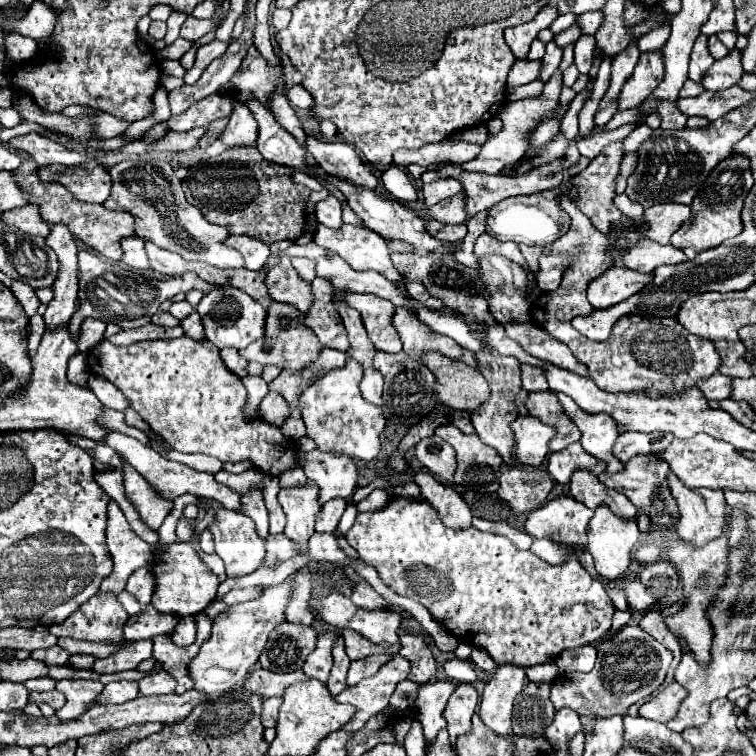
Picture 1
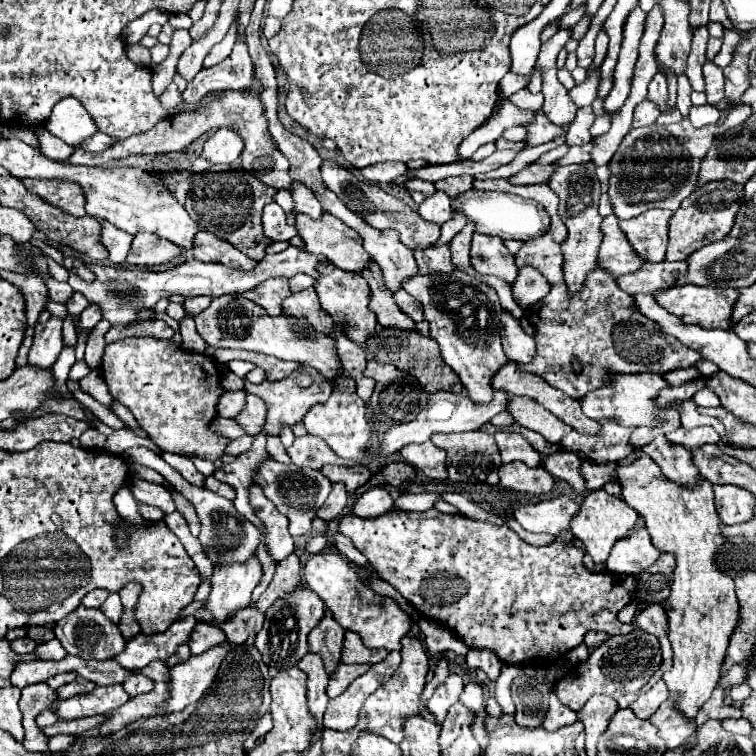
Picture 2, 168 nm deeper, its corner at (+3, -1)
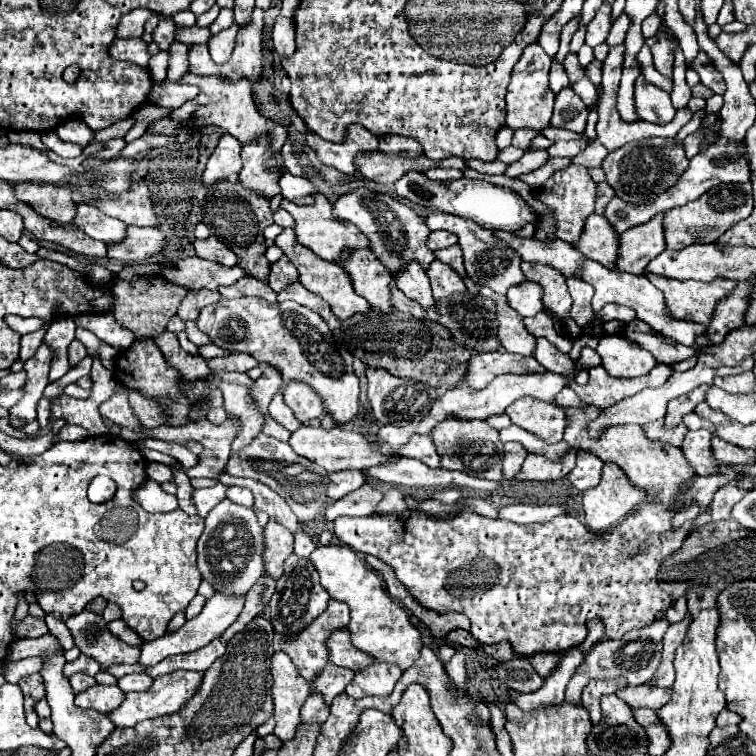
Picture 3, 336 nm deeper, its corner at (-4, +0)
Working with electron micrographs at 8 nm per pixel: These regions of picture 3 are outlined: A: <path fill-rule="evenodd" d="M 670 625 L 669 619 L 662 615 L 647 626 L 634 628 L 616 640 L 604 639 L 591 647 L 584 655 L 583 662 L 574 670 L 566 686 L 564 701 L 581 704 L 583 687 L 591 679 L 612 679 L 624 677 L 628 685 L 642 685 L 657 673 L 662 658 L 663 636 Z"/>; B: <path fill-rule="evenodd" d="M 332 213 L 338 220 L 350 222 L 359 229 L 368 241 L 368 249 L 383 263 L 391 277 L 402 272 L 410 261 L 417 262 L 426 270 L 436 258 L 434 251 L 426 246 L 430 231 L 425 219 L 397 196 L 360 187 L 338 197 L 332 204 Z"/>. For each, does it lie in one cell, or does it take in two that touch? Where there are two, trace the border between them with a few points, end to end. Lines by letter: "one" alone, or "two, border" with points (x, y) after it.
A: one
B: one

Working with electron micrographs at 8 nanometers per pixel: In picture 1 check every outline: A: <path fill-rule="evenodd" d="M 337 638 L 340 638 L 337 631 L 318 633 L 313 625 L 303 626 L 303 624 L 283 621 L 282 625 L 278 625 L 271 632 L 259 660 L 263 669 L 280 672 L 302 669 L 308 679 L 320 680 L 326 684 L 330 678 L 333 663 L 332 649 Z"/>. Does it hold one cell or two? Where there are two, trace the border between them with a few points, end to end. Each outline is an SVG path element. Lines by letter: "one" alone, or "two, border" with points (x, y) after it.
A: two, border (318, 633), (316, 645), (306, 656), (301, 666), (302, 668)

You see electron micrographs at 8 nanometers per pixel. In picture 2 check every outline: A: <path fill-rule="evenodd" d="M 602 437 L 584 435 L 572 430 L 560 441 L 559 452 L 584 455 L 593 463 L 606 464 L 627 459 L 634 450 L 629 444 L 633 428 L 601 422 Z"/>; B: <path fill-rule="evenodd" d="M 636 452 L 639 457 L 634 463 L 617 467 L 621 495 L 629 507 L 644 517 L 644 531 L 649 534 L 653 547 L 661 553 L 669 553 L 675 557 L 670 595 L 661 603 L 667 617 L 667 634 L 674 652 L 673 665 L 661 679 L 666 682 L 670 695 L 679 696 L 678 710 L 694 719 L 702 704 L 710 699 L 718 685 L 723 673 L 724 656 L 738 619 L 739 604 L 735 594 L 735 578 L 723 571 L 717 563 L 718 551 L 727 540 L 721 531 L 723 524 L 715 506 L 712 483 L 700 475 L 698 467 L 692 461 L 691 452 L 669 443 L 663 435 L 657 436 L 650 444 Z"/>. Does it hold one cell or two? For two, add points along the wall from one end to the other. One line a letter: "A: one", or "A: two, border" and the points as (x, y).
A: one
B: two, border (641, 451), (659, 467), (661, 473), (666, 478), (687, 490), (691, 490), (704, 479)

